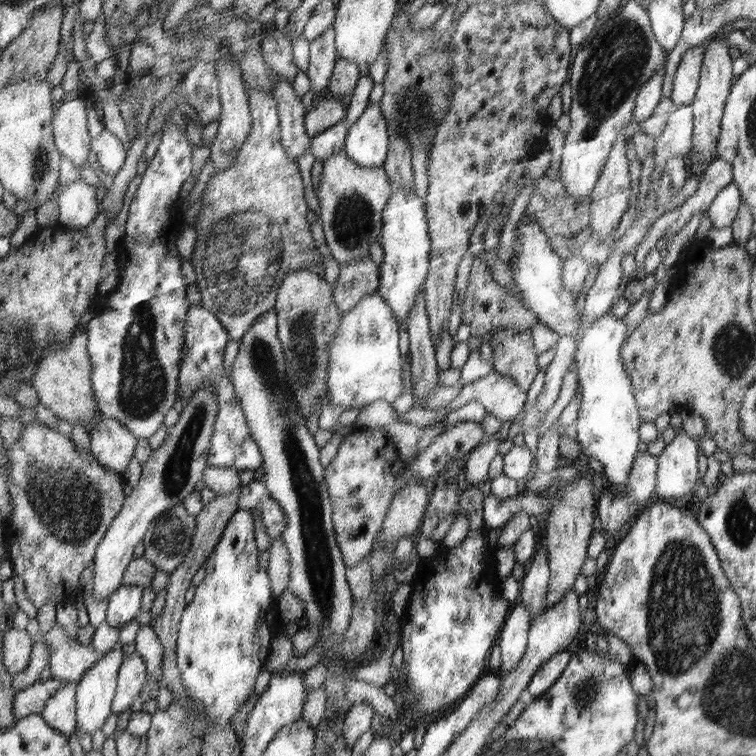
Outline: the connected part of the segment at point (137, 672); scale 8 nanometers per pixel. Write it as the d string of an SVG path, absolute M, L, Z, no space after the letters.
M134 651L124 657L117 675L117 690L111 705L113 713L120 715L130 708L136 696L142 692L146 679L146 662L140 653Z

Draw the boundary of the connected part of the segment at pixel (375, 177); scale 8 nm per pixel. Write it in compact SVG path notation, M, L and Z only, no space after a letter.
M345 149L332 153L330 157L324 159L320 174L322 178L318 178L316 193L320 203L320 218L326 243L332 251L332 256L340 266L357 261L358 258L368 258L370 245L380 241L384 211L392 196L392 182L389 180L389 175L383 167L363 167L354 162L346 154Z

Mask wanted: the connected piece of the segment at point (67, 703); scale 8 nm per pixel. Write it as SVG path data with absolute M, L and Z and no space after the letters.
M61 682L61 688L48 698L41 716L54 730L67 738L76 733L76 682Z

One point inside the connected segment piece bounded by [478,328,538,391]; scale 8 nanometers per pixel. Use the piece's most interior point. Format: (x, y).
(514, 353)

